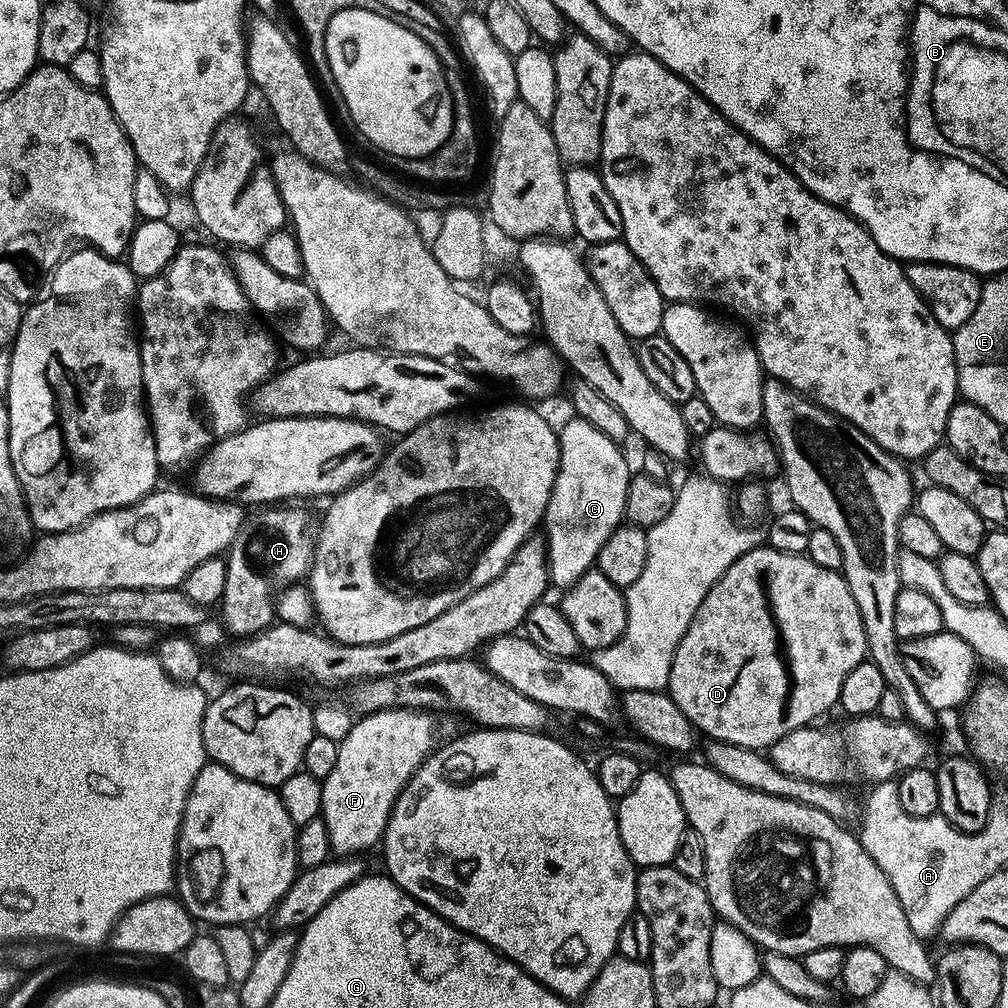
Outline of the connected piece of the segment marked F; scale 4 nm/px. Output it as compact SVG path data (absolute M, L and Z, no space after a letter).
M388 708L380 712L361 715L353 723L344 740L338 744L338 762L334 762L334 770L322 781L322 806L320 816L326 830L330 834L332 852L340 858L352 858L364 854L367 848L372 848L384 839L384 831L392 808L396 805L401 790L408 785L408 780L420 768L421 762L432 755L437 747L436 724L427 711L411 708Z

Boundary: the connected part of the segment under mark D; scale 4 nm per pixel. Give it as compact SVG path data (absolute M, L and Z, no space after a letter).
M757 546L751 548L749 552L743 552L732 563L730 570L726 570L724 577L708 591L702 606L698 606L682 642L677 646L676 653L672 655L670 678L666 691L678 706L678 710L682 710L682 714L686 714L686 718L697 733L703 734L707 739L730 742L734 746L743 748L768 750L783 735L790 734L791 731L799 728L805 728L813 722L819 721L818 718L823 712L828 712L831 708L835 709L846 674L850 674L850 670L854 670L854 666L865 663L867 656L868 639L864 633L862 618L858 614L854 594L850 594L850 586L844 580L843 575L834 570L822 570L822 566L814 566L814 562L809 560L807 555L795 556L767 546Z

